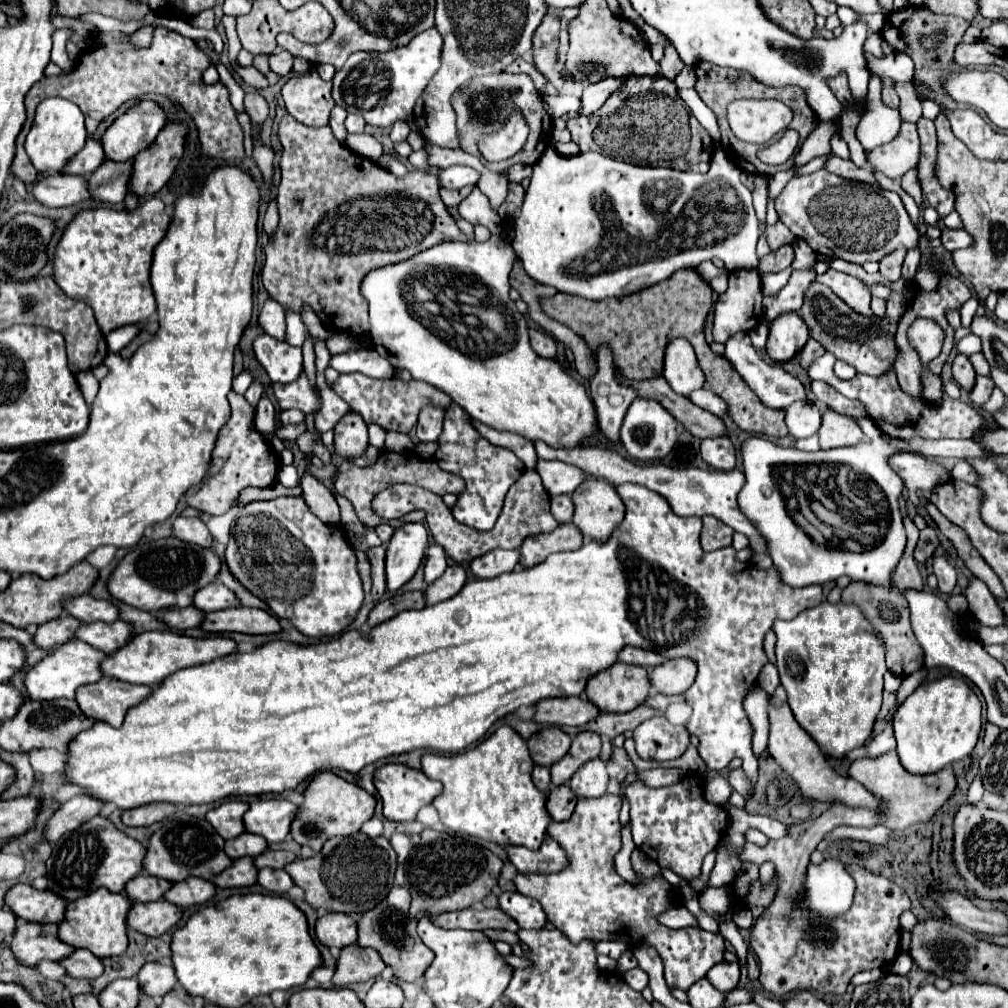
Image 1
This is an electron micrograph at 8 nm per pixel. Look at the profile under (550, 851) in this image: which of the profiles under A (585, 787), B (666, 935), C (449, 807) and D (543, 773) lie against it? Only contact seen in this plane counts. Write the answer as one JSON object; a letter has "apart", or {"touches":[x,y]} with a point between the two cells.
{"A":"apart","B":{"touches":[554,872]},"C":{"touches":[526,846]},"D":"apart"}

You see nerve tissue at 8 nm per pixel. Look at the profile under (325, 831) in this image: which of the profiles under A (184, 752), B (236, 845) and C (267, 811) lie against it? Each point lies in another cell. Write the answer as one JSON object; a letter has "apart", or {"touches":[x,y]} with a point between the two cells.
{"A":{"touches":[321,771]},"B":"apart","C":{"touches":[292,820]}}

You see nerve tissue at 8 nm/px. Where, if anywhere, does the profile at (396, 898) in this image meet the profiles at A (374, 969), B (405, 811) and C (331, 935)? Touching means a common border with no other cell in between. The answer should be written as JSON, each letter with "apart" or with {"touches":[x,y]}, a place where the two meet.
{"A":{"touches":[375,950]},"B":"apart","C":{"touches":[357,930]}}

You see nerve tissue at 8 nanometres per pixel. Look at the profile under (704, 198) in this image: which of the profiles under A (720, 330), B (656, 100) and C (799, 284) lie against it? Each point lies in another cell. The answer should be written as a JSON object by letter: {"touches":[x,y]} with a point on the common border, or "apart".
{"A":{"touches":[742,268]},"B":{"touches":[636,164]},"C":"apart"}

